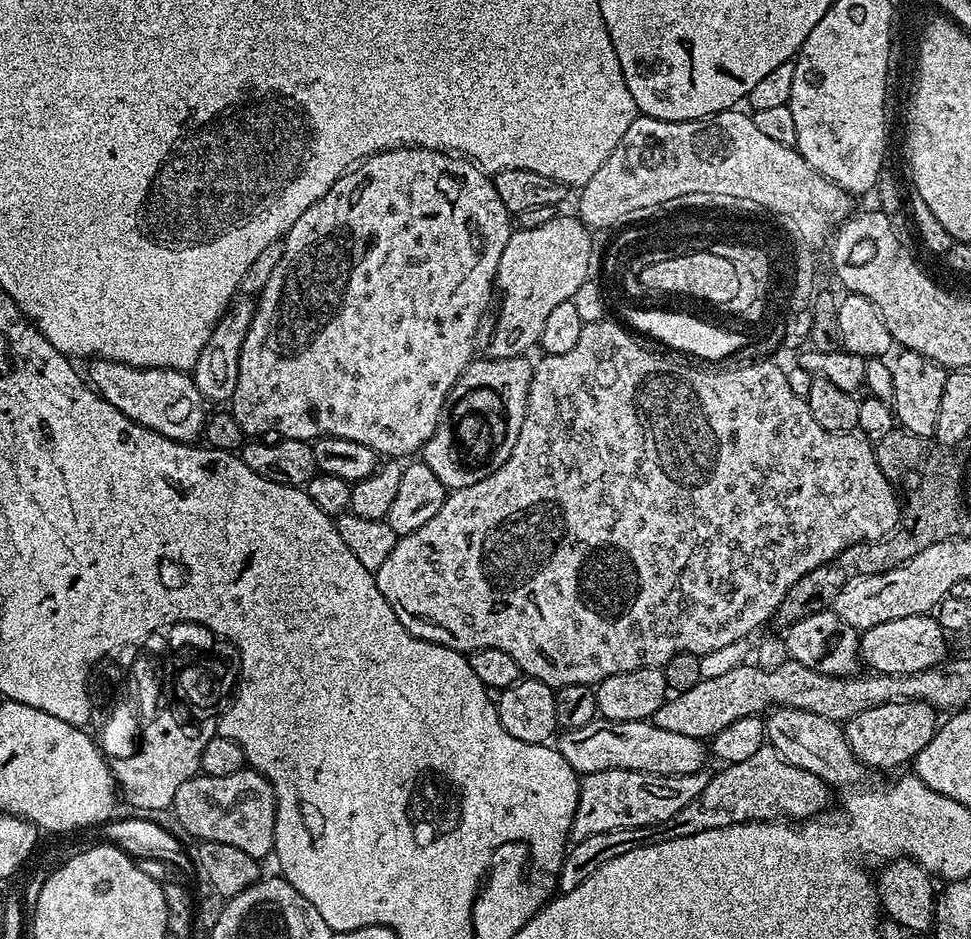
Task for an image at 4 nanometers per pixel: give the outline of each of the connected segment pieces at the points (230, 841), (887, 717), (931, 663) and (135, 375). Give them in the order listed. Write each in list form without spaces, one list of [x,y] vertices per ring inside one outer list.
[[[243,767],[239,772],[234,774],[226,774],[222,778],[214,778],[213,776],[205,776],[203,774],[197,774],[192,776],[186,782],[182,782],[182,786],[178,786],[178,794],[174,794],[174,802],[171,806],[171,811],[176,812],[176,820],[189,832],[192,836],[197,836],[197,841],[203,842],[209,840],[210,842],[222,842],[226,846],[238,846],[238,850],[246,850],[246,854],[250,854],[254,859],[263,861],[264,856],[271,857],[274,849],[272,843],[274,842],[274,822],[276,821],[276,799],[274,798],[274,792],[270,786],[270,782],[264,777],[261,772],[255,772],[253,768]]]
[[[891,700],[853,716],[843,725],[844,739],[865,769],[896,768],[915,761],[918,750],[930,742],[938,727],[936,716],[937,709],[927,700]]]
[[[935,615],[894,618],[894,622],[882,622],[882,626],[863,629],[860,655],[863,663],[872,667],[869,669],[873,673],[882,676],[909,676],[941,667],[949,655],[947,639],[949,637]]]
[[[99,358],[93,359],[89,364],[92,365],[89,366],[88,372],[86,371],[88,383],[99,392],[103,400],[110,402],[110,406],[122,410],[126,418],[136,420],[143,428],[149,428],[151,432],[177,440],[180,444],[192,444],[201,439],[204,426],[208,422],[210,408],[188,372],[179,372],[177,368],[135,368],[122,362]]]

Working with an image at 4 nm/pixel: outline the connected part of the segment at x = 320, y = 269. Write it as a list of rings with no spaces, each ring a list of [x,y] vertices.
[[[401,146],[399,148],[387,148],[385,152],[367,156],[364,160],[359,161],[355,167],[332,183],[330,190],[326,190],[326,194],[322,198],[318,198],[318,202],[314,202],[314,206],[310,206],[310,210],[306,210],[306,214],[302,214],[302,218],[298,218],[298,222],[294,222],[294,226],[282,240],[284,245],[282,260],[278,262],[278,266],[274,267],[270,280],[266,282],[263,292],[258,296],[256,314],[250,324],[250,330],[246,334],[246,342],[242,342],[242,358],[238,362],[238,386],[234,390],[230,401],[232,417],[244,427],[245,433],[248,434],[252,434],[252,432],[276,432],[272,434],[285,440],[306,440],[309,442],[315,442],[326,436],[337,436],[338,438],[346,438],[350,442],[362,442],[362,446],[370,446],[370,450],[374,450],[384,458],[400,458],[396,456],[408,456],[411,452],[419,453],[423,449],[424,443],[434,434],[434,430],[438,426],[450,390],[456,385],[458,378],[467,370],[474,359],[472,343],[476,340],[476,331],[480,328],[480,319],[483,318],[484,311],[487,310],[488,303],[492,300],[492,288],[494,292],[502,250],[506,246],[506,242],[512,237],[513,231],[513,217],[506,210],[506,206],[502,206],[502,198],[498,198],[498,190],[494,186],[492,176],[467,158],[441,152],[438,148]]]

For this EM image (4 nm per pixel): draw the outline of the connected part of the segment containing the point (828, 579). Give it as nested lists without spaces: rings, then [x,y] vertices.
[[[889,535],[875,542],[851,544],[846,550],[836,555],[835,560],[826,562],[798,578],[790,590],[786,590],[784,600],[776,609],[775,619],[784,620],[785,625],[798,622],[810,614],[831,609],[834,598],[838,598],[838,590],[846,586],[846,582],[866,578],[870,574],[882,574],[886,570],[900,568],[907,560],[912,560],[924,548],[924,540],[912,540],[912,536]]]

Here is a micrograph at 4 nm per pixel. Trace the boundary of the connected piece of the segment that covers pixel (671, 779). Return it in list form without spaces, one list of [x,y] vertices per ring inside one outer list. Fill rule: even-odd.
[[[625,768],[587,773],[580,782],[571,839],[578,841],[590,834],[606,834],[606,830],[626,830],[666,822],[666,818],[682,810],[690,798],[698,798],[698,794],[706,790],[708,778],[709,773],[704,770],[677,776],[659,776]]]

